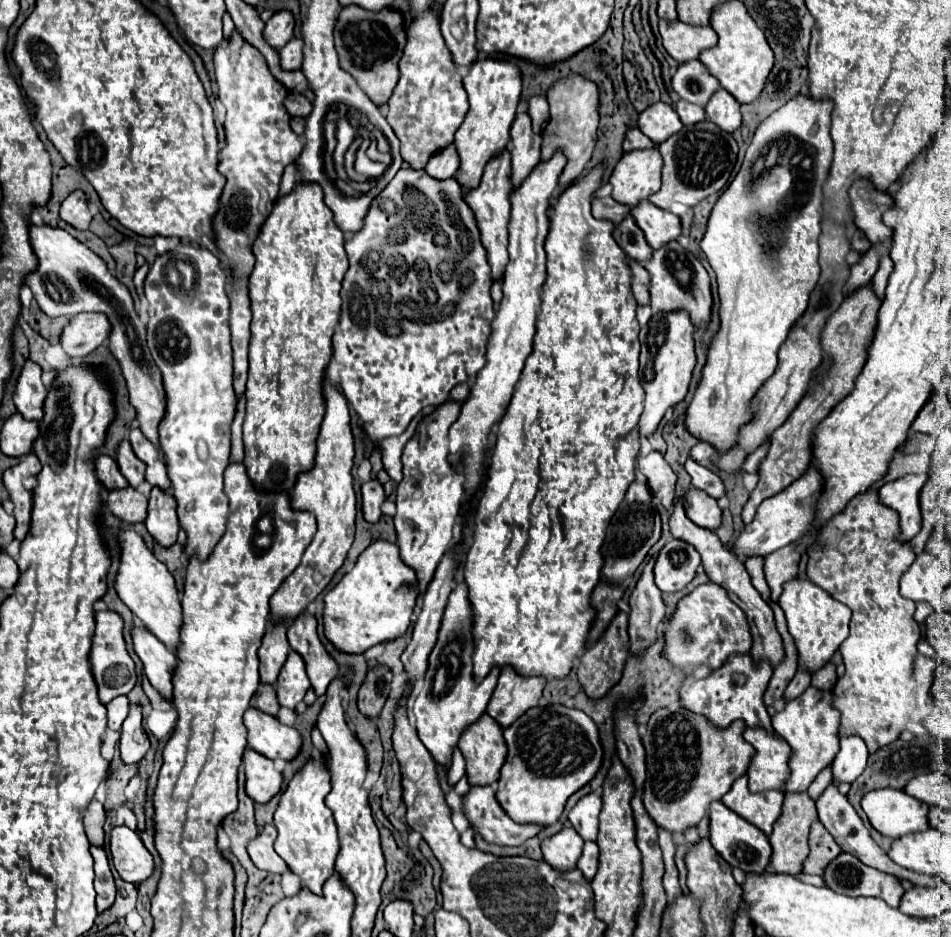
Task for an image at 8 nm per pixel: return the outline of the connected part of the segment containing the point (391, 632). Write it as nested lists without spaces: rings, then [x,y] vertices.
[[[378,540],[358,556],[354,568],[324,596],[324,632],[342,652],[366,652],[374,644],[396,640],[410,628],[416,598],[418,578],[402,562],[398,544]]]

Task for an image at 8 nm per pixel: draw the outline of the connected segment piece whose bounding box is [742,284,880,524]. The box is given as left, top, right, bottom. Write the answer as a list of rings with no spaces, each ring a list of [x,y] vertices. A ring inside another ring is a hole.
[[[866,284],[866,288],[858,288],[858,292],[850,292],[850,296],[844,298],[842,306],[828,318],[826,328],[822,332],[822,350],[824,350],[824,356],[830,356],[834,360],[834,364],[828,376],[820,384],[814,384],[808,390],[806,398],[802,398],[802,402],[794,408],[790,418],[772,434],[768,456],[760,462],[760,468],[758,468],[758,476],[760,476],[758,486],[754,488],[754,492],[750,494],[750,500],[742,510],[744,524],[752,522],[756,508],[760,506],[762,500],[790,486],[796,478],[800,478],[806,472],[812,458],[814,430],[830,414],[830,410],[834,410],[834,406],[840,404],[844,396],[852,392],[854,382],[866,364],[868,348],[878,328],[878,308],[880,308],[880,298],[874,296],[874,288]]]

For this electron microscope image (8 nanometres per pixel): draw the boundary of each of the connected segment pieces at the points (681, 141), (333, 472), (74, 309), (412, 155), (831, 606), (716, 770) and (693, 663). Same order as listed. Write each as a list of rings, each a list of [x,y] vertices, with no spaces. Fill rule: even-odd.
[[[704,120],[692,126],[684,126],[678,134],[664,140],[658,150],[664,158],[662,168],[662,188],[650,196],[650,202],[662,210],[670,210],[674,202],[684,206],[694,206],[698,200],[722,192],[728,186],[732,168],[738,156],[738,144],[732,134],[724,132],[716,124]]]
[[[328,374],[324,376],[324,420],[320,424],[320,434],[316,438],[316,456],[314,466],[306,472],[300,472],[298,482],[292,490],[292,508],[310,510],[316,514],[318,530],[314,540],[306,548],[300,566],[280,584],[278,592],[270,598],[270,616],[278,620],[294,620],[306,610],[306,606],[330,584],[334,572],[344,564],[346,554],[354,542],[354,518],[356,518],[356,492],[352,478],[354,464],[354,434],[350,426],[350,408],[344,394],[336,384],[330,384]]]
[[[48,224],[28,226],[30,244],[34,256],[38,258],[38,268],[26,276],[24,284],[32,290],[40,310],[54,318],[54,316],[74,316],[78,312],[104,312],[112,322],[110,334],[110,352],[118,358],[128,392],[130,402],[136,408],[138,426],[142,434],[158,448],[158,424],[166,414],[166,390],[162,384],[162,374],[146,348],[146,324],[134,312],[134,302],[124,284],[120,284],[108,270],[106,262],[92,252],[86,244],[70,236],[62,228],[52,228]]]
[[[426,12],[408,26],[408,42],[400,60],[400,80],[388,100],[388,108],[388,122],[402,142],[402,158],[412,168],[424,168],[434,152],[454,140],[454,132],[468,112],[468,96],[440,34],[436,12]]]
[[[808,578],[790,580],[790,584],[786,584],[786,588],[782,590],[778,604],[784,610],[788,630],[796,640],[798,664],[802,664],[810,672],[816,672],[830,660],[830,656],[838,650],[838,646],[848,638],[848,624],[852,616],[850,608],[834,600],[826,590],[818,588]]]
[[[682,706],[676,710],[658,708],[646,726],[642,738],[646,748],[646,782],[644,808],[650,818],[674,832],[682,834],[688,826],[698,824],[712,802],[720,800],[736,778],[748,772],[756,750],[744,740],[746,724],[740,720],[728,728],[714,728],[706,716],[690,712]]]
[[[700,584],[688,596],[678,600],[674,614],[664,630],[664,658],[672,668],[682,670],[690,678],[706,678],[718,670],[734,654],[748,654],[752,648],[752,632],[746,614],[734,604],[720,584]]]

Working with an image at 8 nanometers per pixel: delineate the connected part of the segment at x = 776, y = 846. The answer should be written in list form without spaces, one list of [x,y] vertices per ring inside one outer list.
[[[786,792],[784,800],[784,810],[778,822],[774,824],[774,832],[770,836],[772,844],[772,860],[766,868],[766,872],[788,872],[788,874],[798,874],[802,870],[802,862],[808,856],[808,834],[810,826],[818,820],[818,810],[816,802],[808,796],[808,792]]]

